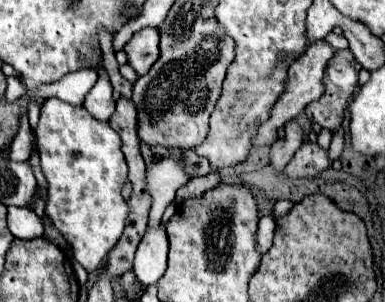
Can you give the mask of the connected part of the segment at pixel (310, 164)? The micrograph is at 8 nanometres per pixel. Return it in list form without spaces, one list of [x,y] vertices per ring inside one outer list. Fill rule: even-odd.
[[[305,141],[295,157],[283,169],[285,177],[305,177],[305,175],[319,175],[323,169],[331,165],[329,151],[321,149],[315,141]]]

